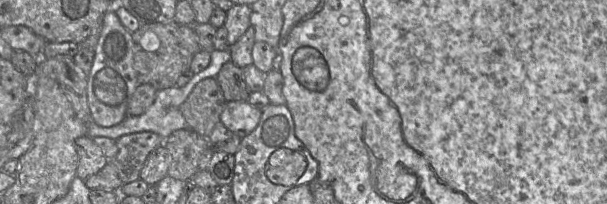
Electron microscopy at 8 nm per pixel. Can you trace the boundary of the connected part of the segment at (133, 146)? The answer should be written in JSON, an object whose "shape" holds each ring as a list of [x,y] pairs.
{"shape":[[[151,131],[136,132],[115,140],[117,153],[110,160],[122,182],[126,184],[139,178],[140,170],[147,156],[156,147],[163,144],[164,139]]]}

